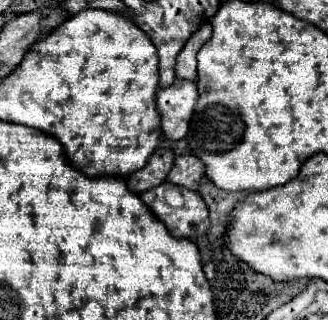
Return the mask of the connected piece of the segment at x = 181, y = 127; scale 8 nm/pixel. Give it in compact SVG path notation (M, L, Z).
M175 79L173 85L157 91L157 107L161 109L161 129L169 139L177 141L187 135L195 103L197 83L189 79Z

